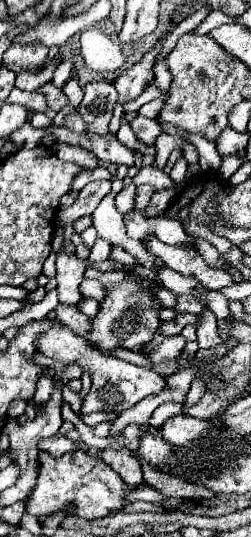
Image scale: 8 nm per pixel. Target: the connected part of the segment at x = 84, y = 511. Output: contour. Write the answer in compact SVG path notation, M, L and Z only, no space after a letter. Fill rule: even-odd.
M82 450L66 452L60 458L52 458L48 452L40 452L40 470L38 470L38 482L26 500L26 514L28 516L42 516L48 512L64 510L66 504L76 504L76 512L80 518L104 518L114 510L120 510L128 502L124 500L122 492L128 488L126 482L120 478L118 472L114 472L106 462L94 460Z

